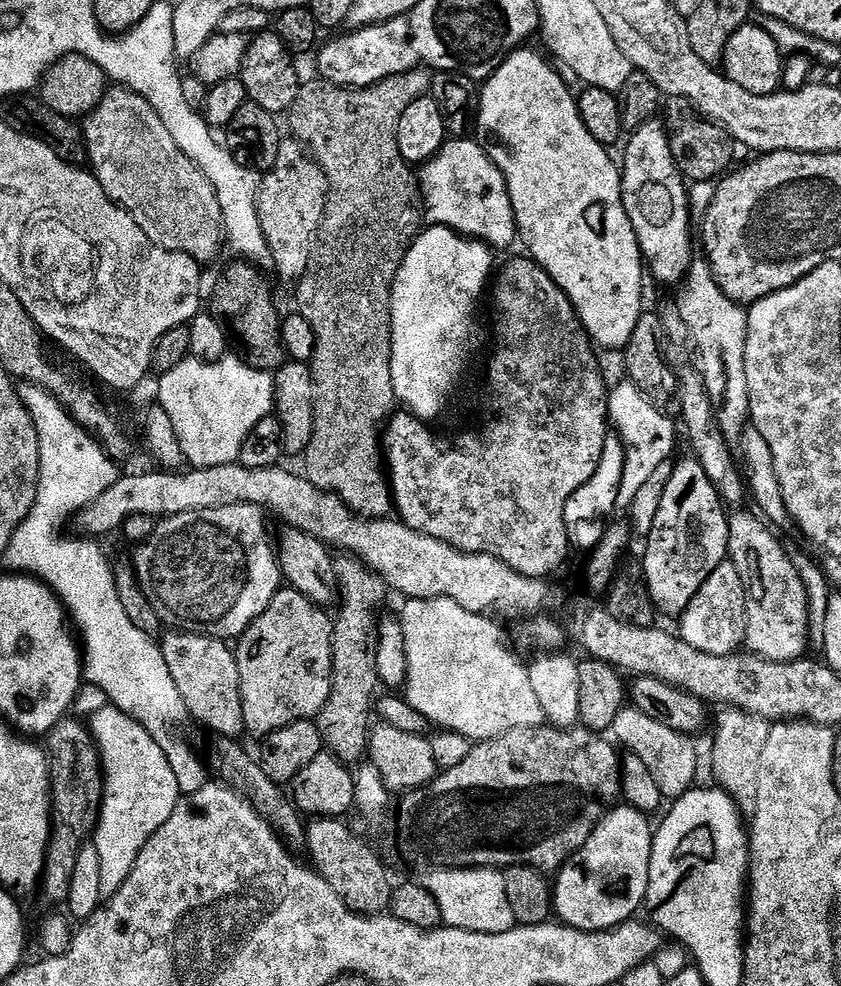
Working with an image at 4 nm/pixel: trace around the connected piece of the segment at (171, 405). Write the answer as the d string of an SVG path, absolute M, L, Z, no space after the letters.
M229 354L215 364L206 364L202 360L189 358L182 366L163 373L159 377L160 396L158 402L170 414L178 442L184 451L185 461L193 469L221 467L224 464L235 464L241 458L240 451L248 440L248 435L267 418L273 415L276 402L276 382L271 371L260 371L249 366L238 355Z

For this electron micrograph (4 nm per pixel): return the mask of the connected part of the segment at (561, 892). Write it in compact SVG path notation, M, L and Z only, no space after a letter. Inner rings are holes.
M617 806L601 820L586 846L580 848L578 858L569 860L555 877L554 912L557 917L560 915L560 924L578 931L606 932L631 921L635 912L645 907L654 835L653 825L648 825L648 820L645 813L631 806Z

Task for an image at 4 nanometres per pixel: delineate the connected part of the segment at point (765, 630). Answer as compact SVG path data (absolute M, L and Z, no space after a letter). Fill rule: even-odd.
M752 520L748 528L733 531L730 541L730 548L733 553L741 552L749 556L756 565L750 572L750 595L748 597L748 638L747 647L755 655L766 660L798 660L805 655L804 652L810 643L809 616L808 616L808 595L802 587L802 581L798 570L792 565L789 556L789 549L780 545L780 540L768 528L763 528L758 521Z

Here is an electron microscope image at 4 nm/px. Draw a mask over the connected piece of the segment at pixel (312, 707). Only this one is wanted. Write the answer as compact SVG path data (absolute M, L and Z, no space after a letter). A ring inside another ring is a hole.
M281 590L277 592L276 597L270 602L270 606L265 612L244 633L238 637L238 643L235 645L236 661L238 662L238 678L240 679L240 693L242 694L242 714L244 715L244 726L249 733L267 738L273 736L277 730L286 727L288 724L297 724L299 720L312 720L320 715L320 711L326 706L330 698L332 689L332 630L334 627L333 617L327 616L323 607L312 603L308 597L303 596L295 590Z

